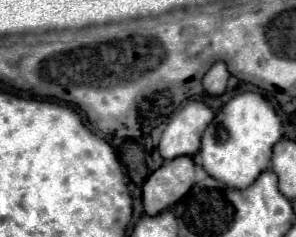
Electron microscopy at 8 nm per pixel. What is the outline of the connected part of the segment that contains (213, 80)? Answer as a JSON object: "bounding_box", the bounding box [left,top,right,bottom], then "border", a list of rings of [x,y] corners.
{"bounding_box":[202,61,230,95],"border":[[[222,61],[214,63],[214,65],[210,67],[210,71],[208,71],[208,73],[204,75],[204,79],[202,79],[204,91],[206,91],[208,95],[222,95],[224,89],[226,89],[228,77],[230,77],[230,73],[228,73],[226,63],[222,63]]]}

